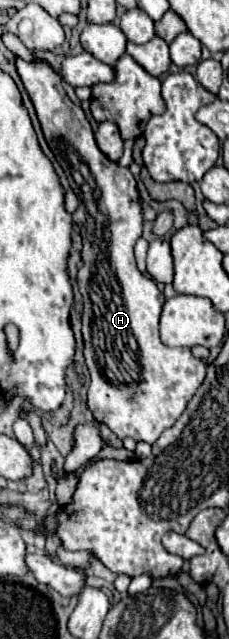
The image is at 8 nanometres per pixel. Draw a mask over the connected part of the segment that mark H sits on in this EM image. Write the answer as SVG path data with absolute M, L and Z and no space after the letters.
M16 57L16 71L24 83L24 89L36 109L36 117L40 121L44 139L52 149L56 161L64 169L72 191L76 193L80 207L76 209L74 223L80 225L84 247L82 261L84 265L78 271L78 287L82 293L84 313L82 313L82 335L84 335L84 357L90 369L92 381L88 389L88 407L96 421L104 423L118 439L132 437L134 441L154 443L162 431L172 427L182 415L186 403L198 391L206 375L206 363L196 359L190 347L166 347L158 335L158 319L164 303L164 295L158 291L156 283L138 271L134 261L134 243L142 237L142 209L140 195L136 189L136 179L126 167L112 163L102 155L94 141L92 127L82 111L82 107L74 105L64 87L62 77L50 67L46 59L34 57L34 61L24 61Z

